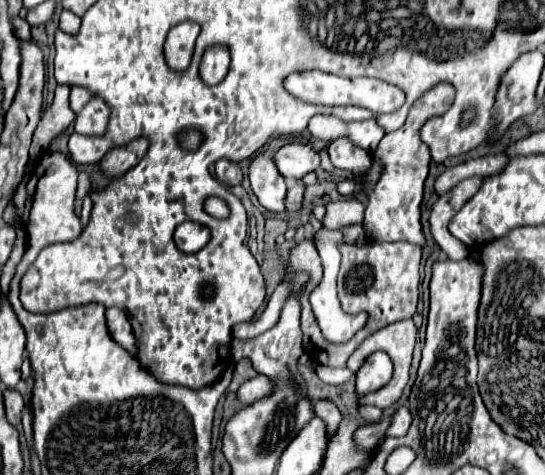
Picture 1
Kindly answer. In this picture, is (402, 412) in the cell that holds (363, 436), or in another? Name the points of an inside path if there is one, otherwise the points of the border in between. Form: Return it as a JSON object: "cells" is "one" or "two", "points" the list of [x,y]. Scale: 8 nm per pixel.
{"cells":"two","points":[[386,437],[386,430],[388,430],[393,420],[392,411]]}

